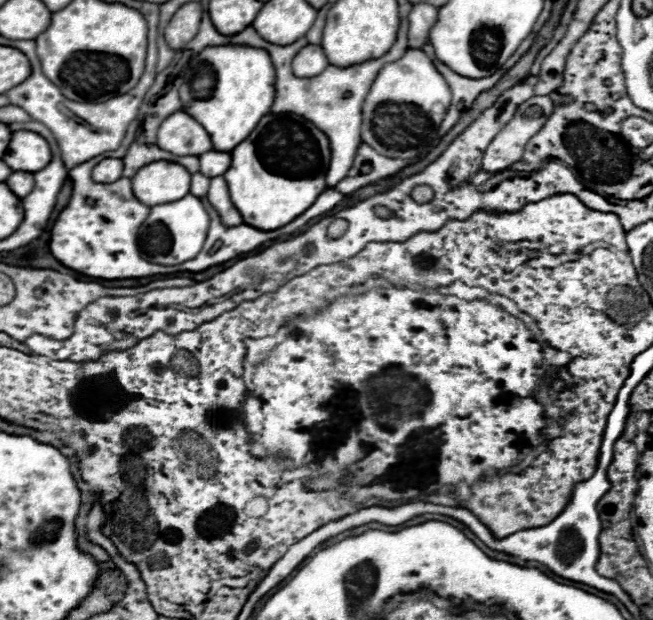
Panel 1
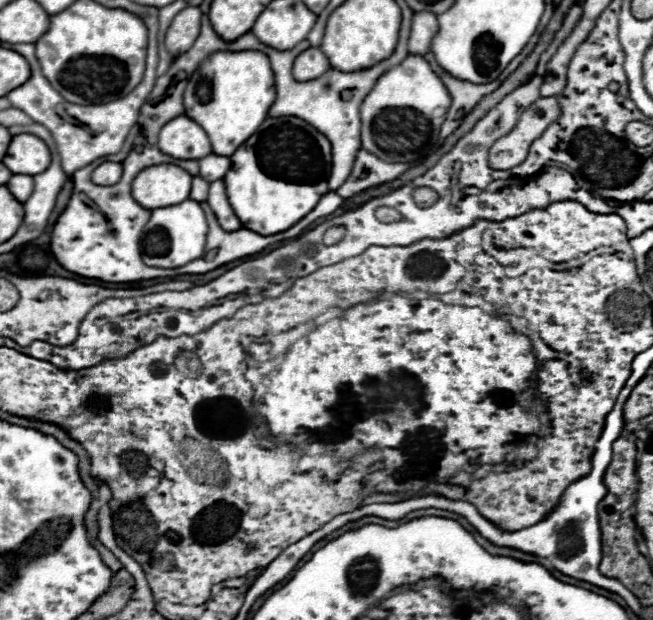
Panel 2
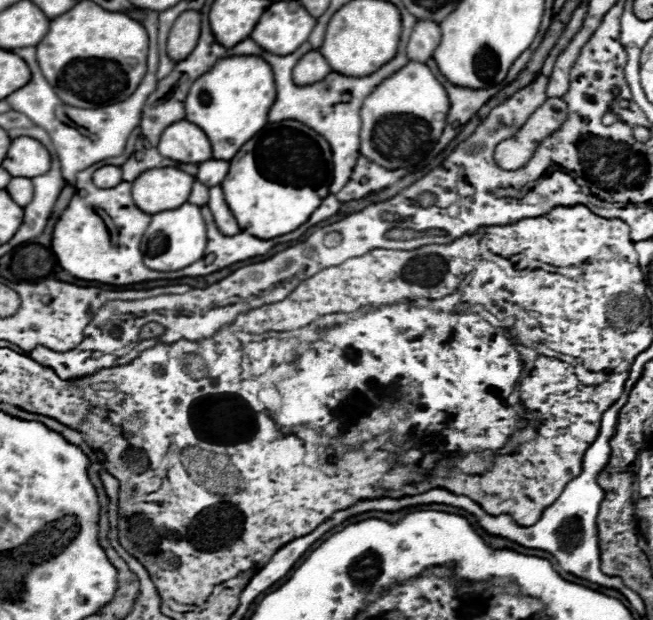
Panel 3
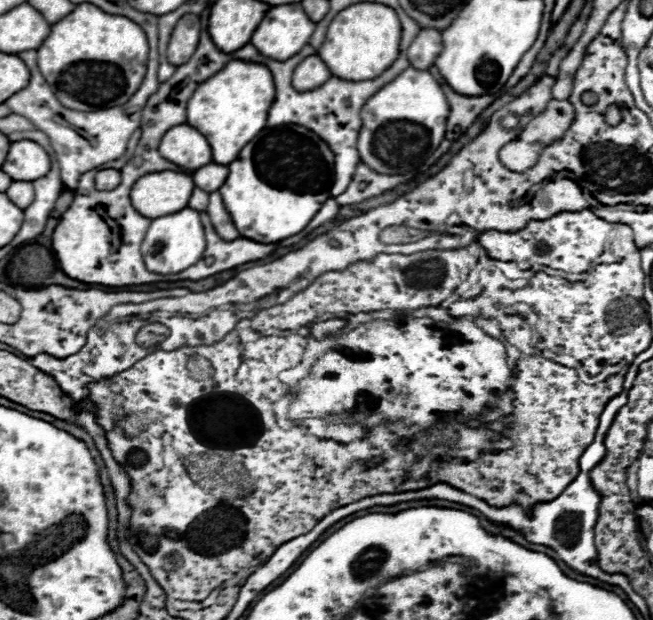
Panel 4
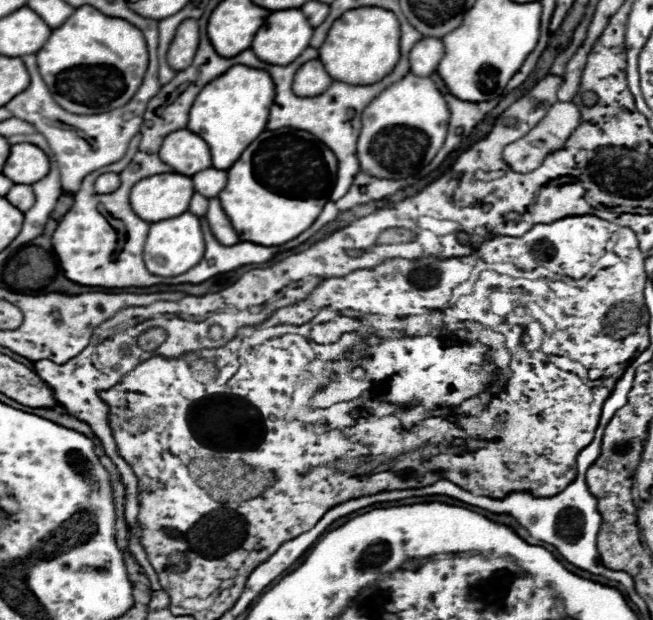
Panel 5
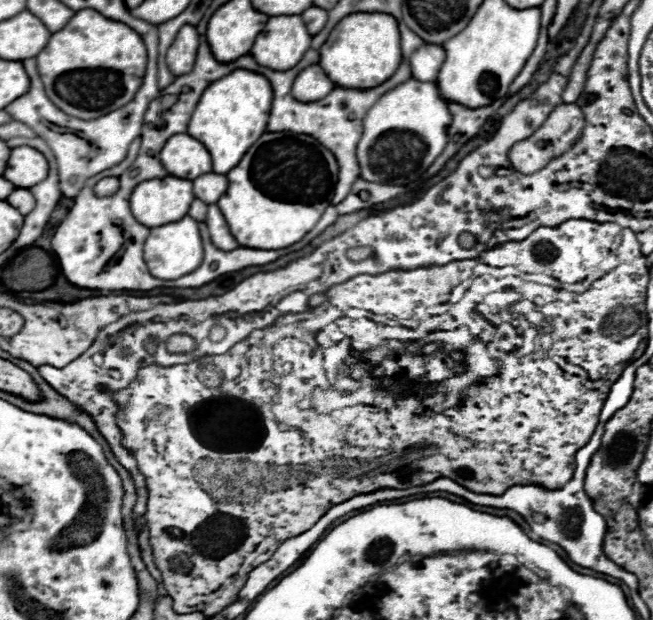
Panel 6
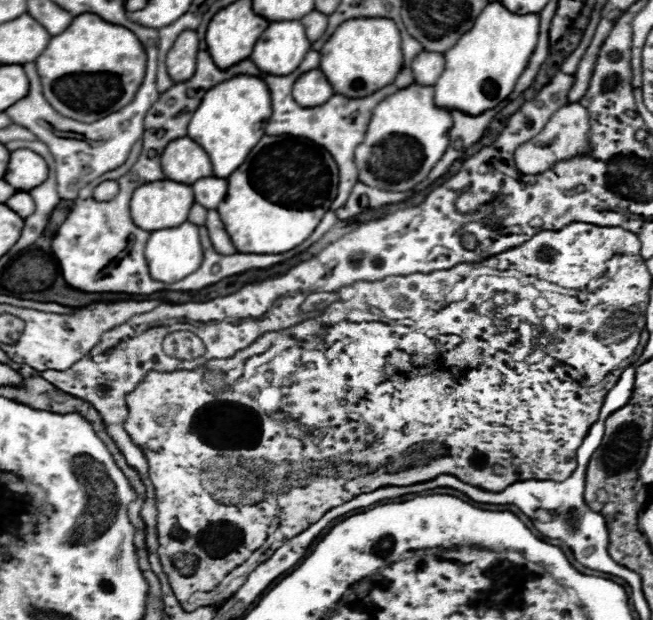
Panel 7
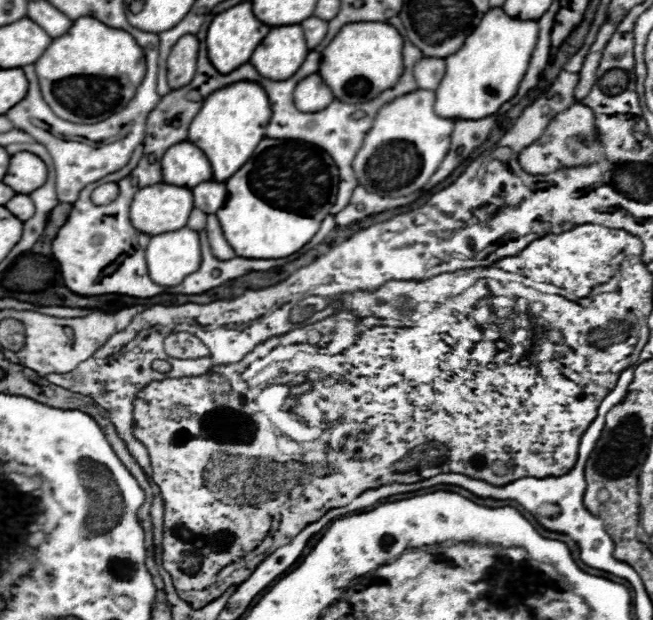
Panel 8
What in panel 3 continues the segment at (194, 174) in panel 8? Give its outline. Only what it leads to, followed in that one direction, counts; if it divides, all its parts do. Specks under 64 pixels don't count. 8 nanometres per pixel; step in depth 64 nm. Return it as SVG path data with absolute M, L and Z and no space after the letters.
M178 120L162 132L158 152L166 158L186 164L200 164L212 156L210 140L206 134L186 120Z

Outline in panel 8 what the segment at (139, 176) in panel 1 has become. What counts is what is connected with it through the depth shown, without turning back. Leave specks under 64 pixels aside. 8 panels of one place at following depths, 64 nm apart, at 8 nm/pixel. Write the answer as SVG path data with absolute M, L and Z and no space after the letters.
M160 182L154 186L146 186L134 194L132 206L130 206L130 222L136 230L150 234L150 236L162 234L162 232L172 232L172 230L186 226L192 208L194 208L194 204L192 204L192 190L190 188Z

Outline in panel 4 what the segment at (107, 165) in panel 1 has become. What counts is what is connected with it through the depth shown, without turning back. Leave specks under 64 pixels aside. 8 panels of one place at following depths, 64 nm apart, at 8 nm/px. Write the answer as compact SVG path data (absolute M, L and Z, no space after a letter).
M114 168L100 170L96 174L96 188L98 190L114 190L120 184L120 172Z

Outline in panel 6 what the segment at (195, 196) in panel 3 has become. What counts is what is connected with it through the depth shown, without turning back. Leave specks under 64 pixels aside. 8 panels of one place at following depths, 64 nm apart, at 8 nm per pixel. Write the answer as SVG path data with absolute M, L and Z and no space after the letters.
M194 198L194 202L192 202L188 214L190 214L192 218L198 218L198 222L202 222L202 220L206 218L206 208L208 208L206 202L202 202L200 198Z

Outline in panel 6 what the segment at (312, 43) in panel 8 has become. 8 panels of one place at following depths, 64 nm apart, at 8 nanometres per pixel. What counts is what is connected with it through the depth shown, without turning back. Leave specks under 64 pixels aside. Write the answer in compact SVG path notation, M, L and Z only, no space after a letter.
M310 6L310 8L306 8L302 12L302 20L304 20L304 24L306 24L306 28L308 28L308 32L312 36L318 34L324 28L326 18L328 18L328 12L322 10L322 8L318 8L318 6Z

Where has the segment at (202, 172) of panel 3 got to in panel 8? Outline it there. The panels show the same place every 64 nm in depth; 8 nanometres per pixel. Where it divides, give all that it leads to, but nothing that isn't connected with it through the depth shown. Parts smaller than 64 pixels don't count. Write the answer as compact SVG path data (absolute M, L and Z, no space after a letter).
M202 182L192 188L194 194L194 206L200 208L206 214L216 214L218 208L222 208L226 200L226 186L224 182Z

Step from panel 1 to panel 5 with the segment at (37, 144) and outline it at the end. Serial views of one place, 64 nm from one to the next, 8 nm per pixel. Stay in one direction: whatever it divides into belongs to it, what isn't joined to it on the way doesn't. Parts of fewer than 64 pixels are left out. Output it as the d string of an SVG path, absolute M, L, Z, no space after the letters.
M22 142L10 148L10 158L2 174L16 184L34 184L40 178L44 178L48 170L50 170L48 156L38 146Z

